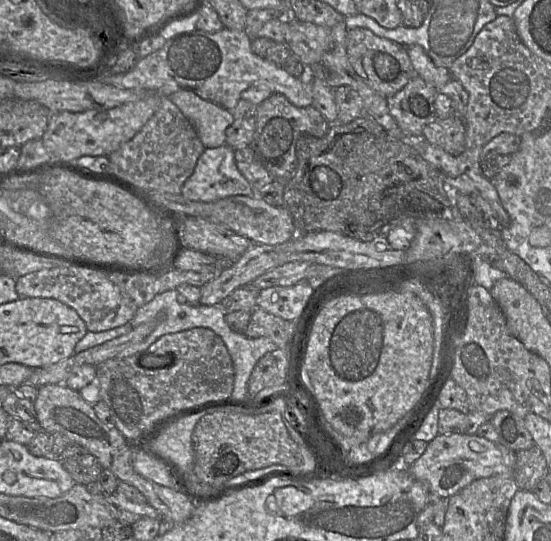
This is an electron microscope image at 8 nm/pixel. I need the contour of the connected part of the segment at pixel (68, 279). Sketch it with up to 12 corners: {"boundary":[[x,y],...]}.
{"boundary":[[75,265],[16,279],[20,297],[68,305],[87,330],[130,323],[138,307],[108,274]]}

